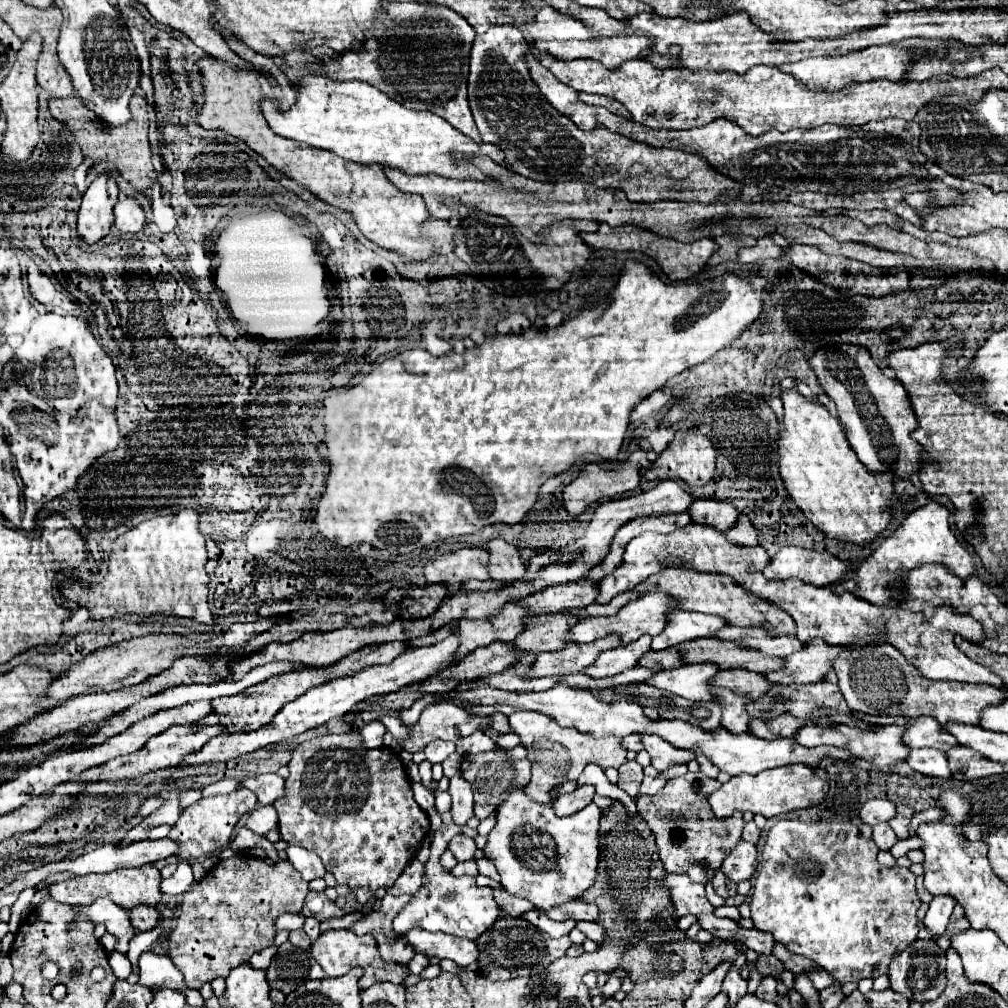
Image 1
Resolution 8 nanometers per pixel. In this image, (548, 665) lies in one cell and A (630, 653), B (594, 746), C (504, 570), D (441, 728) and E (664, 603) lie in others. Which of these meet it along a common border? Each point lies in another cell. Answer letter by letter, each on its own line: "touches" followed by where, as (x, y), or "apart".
A: touches (600, 654)
B: apart
C: apart
D: apart
E: touches (597, 638)

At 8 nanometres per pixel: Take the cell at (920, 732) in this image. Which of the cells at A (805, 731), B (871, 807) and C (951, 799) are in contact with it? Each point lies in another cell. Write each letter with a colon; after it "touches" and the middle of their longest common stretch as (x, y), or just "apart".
A: touches (901, 736)
B: apart
C: apart

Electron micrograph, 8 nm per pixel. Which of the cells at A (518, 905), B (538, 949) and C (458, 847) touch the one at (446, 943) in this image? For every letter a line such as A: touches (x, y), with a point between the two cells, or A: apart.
A: apart
B: touches (477, 948)
C: apart

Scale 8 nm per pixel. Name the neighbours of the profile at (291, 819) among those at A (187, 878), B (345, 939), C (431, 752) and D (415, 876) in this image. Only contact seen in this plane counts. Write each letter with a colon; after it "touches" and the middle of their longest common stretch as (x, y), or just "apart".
A: apart
B: apart
C: apart
D: touches (401, 873)

